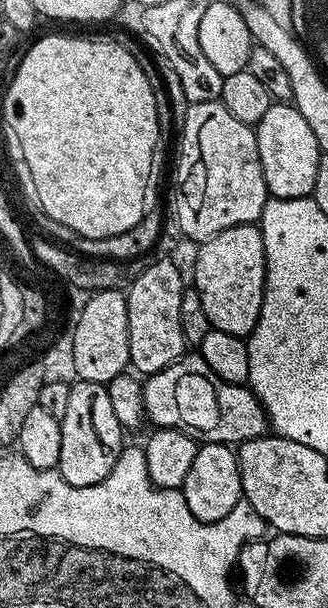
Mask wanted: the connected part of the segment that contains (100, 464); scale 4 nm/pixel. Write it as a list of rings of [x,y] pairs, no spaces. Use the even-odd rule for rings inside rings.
[[[74,382],[70,389],[67,411],[61,420],[63,445],[59,448],[59,461],[56,470],[71,485],[86,487],[102,483],[111,473],[117,458],[121,456],[123,428],[103,383]]]

